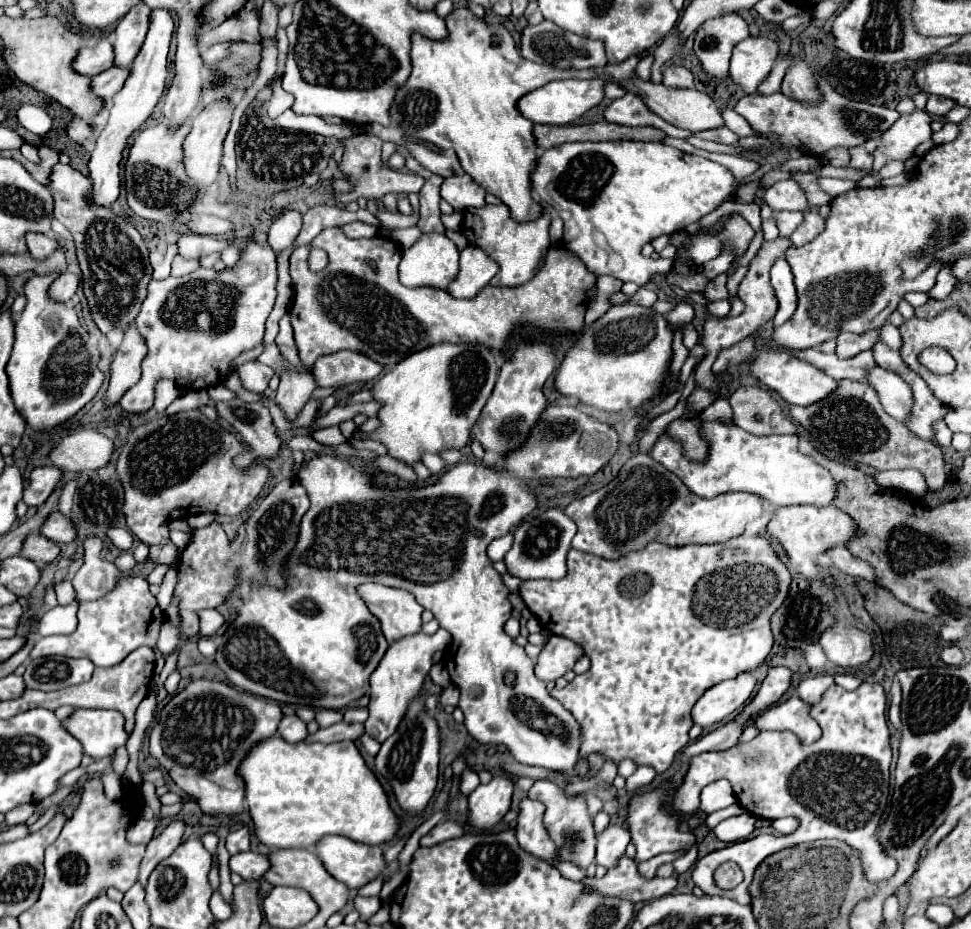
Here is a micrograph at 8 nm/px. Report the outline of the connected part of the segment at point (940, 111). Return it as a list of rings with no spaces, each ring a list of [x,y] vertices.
[[[929,94],[925,112],[929,112],[931,116],[945,116],[945,112],[949,112],[949,110],[953,108],[953,104],[955,104],[955,102],[949,100],[949,98],[941,98],[941,96]]]

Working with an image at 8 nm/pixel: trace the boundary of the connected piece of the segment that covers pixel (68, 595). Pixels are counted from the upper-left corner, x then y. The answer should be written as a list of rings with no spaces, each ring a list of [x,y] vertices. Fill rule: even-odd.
[[[63,580],[54,586],[59,605],[68,605],[75,599],[75,590],[70,581]]]

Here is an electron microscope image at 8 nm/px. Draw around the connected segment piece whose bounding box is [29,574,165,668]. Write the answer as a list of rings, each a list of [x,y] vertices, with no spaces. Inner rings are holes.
[[[125,576],[117,582],[117,586],[105,594],[103,598],[97,598],[93,602],[81,602],[77,618],[79,626],[73,634],[69,636],[47,636],[39,638],[29,654],[29,658],[41,658],[41,656],[55,656],[55,654],[65,654],[65,656],[85,656],[89,658],[95,666],[109,668],[121,662],[131,650],[139,646],[149,646],[155,648],[157,634],[161,628],[161,622],[165,614],[157,608],[155,612],[155,596],[149,592],[149,582],[147,578],[139,576]]]

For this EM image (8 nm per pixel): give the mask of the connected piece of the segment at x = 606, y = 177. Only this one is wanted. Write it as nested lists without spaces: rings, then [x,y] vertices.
[[[621,140],[561,144],[545,150],[533,172],[535,194],[539,194],[541,202],[555,208],[565,224],[563,246],[577,254],[593,274],[609,274],[623,282],[635,282],[637,286],[645,286],[656,273],[666,274],[673,265],[671,259],[654,260],[643,256],[643,244],[657,236],[679,232],[691,222],[697,222],[735,194],[733,184],[733,176],[725,170],[725,166],[701,156],[683,154],[663,142],[647,144]]]

